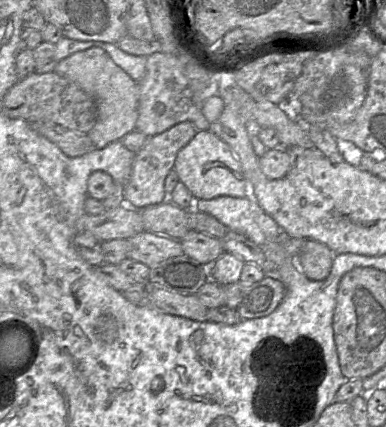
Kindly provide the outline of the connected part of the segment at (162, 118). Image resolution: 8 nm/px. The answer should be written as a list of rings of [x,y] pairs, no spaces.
[[[154,51],[150,54],[147,57],[144,77],[137,82],[137,85],[139,89],[139,101],[136,130],[150,138],[186,121],[192,122],[198,131],[209,130],[210,123],[202,112],[202,108],[208,99],[202,103],[201,107],[195,105],[193,102],[193,92],[190,89],[188,79],[184,75],[184,66],[175,55],[166,54],[161,51]]]

